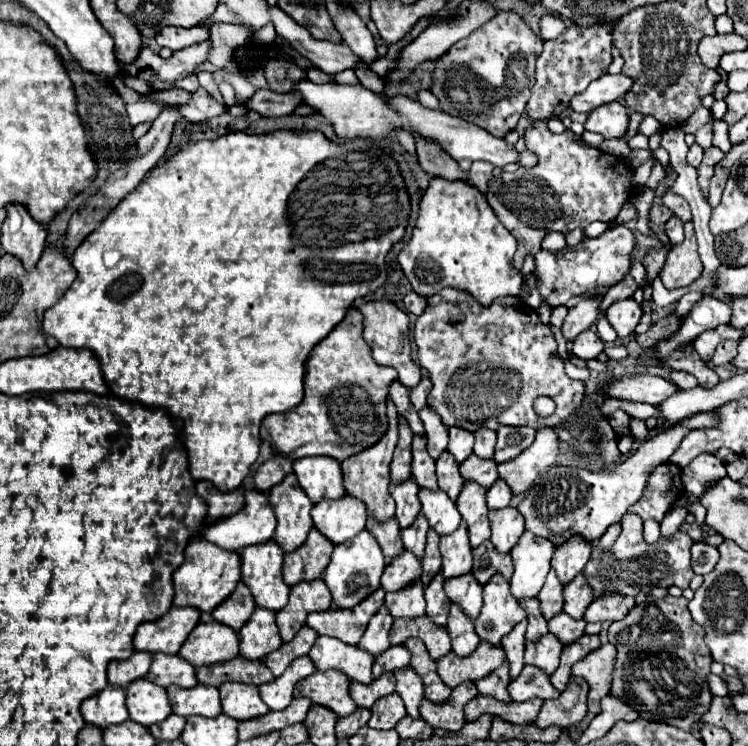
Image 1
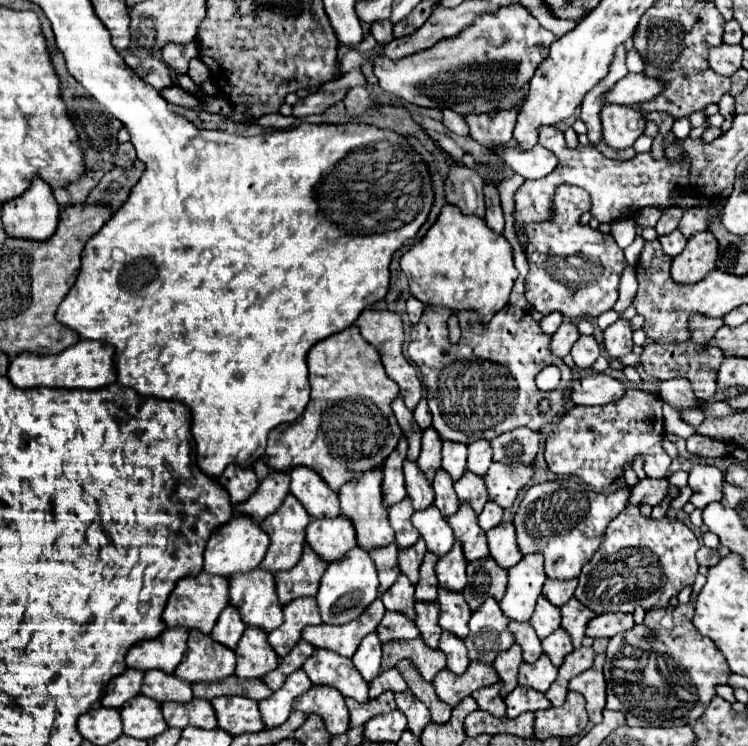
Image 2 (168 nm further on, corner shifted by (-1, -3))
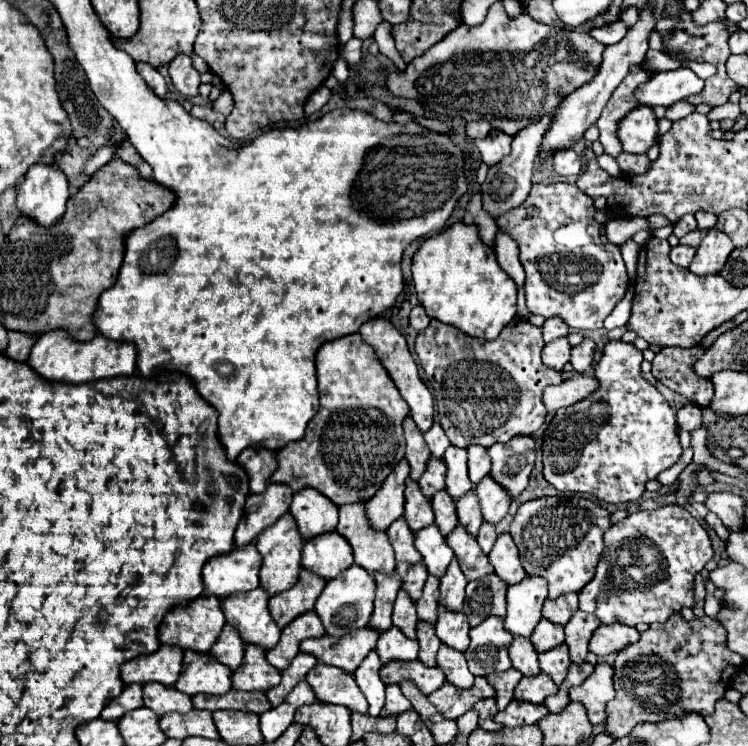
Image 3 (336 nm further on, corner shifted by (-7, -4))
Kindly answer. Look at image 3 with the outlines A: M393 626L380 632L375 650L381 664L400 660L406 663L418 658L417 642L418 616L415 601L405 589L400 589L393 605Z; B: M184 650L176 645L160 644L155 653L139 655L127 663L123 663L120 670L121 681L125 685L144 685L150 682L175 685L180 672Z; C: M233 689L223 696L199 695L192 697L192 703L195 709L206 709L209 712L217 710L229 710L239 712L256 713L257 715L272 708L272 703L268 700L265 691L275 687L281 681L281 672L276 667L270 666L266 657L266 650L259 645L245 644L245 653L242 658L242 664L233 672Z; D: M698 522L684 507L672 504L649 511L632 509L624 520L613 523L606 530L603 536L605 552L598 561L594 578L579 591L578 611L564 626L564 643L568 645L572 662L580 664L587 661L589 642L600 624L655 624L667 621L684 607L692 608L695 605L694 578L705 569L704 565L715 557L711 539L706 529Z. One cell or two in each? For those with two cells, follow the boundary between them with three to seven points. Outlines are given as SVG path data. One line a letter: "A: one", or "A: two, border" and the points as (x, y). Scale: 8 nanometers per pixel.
A: two, border (393, 626), (405, 635), (416, 639)
B: one
C: two, border (233, 689), (249, 690), (264, 691)
D: two, border (578, 608), (591, 613), (601, 623)

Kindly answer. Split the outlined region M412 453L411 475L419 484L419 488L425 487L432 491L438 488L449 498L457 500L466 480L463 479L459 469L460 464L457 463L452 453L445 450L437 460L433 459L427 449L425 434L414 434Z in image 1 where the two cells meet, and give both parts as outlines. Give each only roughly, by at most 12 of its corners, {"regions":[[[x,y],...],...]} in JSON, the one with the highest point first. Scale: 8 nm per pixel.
{"regions":[[[414,434],[411,475],[436,491],[436,459],[429,455],[426,435]],[[452,453],[436,460],[438,489],[457,500],[466,481]]]}

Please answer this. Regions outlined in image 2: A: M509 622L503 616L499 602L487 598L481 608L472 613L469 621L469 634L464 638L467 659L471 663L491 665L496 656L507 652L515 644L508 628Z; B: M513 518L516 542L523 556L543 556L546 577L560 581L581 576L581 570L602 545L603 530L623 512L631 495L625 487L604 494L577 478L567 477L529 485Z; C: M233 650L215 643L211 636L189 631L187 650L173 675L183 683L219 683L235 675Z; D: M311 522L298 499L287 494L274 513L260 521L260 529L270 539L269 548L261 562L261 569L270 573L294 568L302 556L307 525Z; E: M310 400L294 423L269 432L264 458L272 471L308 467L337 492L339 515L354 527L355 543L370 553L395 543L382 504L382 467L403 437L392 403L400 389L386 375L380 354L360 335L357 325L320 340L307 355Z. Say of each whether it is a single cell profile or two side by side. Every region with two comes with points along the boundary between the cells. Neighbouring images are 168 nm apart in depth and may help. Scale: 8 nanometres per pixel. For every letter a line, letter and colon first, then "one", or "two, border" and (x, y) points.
A: one
B: one
C: one
D: one
E: two, border (381, 470), (367, 470), (355, 479), (344, 483), (337, 492)

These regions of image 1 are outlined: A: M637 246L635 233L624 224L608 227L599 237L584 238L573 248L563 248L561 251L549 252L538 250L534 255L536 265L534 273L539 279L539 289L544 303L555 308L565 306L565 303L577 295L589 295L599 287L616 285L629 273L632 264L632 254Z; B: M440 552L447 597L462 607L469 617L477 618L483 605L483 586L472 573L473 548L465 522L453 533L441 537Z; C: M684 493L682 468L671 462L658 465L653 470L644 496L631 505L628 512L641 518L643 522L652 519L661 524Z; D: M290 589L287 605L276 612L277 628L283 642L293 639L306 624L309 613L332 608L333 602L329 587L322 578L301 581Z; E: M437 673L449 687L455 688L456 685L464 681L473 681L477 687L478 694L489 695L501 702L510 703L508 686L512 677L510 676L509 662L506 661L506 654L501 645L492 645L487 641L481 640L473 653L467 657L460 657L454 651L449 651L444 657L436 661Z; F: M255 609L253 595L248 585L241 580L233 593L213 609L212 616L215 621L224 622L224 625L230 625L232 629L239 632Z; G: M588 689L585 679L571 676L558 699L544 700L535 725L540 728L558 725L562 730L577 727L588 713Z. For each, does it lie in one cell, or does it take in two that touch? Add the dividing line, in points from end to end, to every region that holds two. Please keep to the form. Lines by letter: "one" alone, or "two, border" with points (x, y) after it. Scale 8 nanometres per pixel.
A: one
B: two, border (471, 572), (457, 576), (444, 579)
C: one
D: one
E: two, border (505, 659), (499, 666), (475, 682)
F: one
G: one

